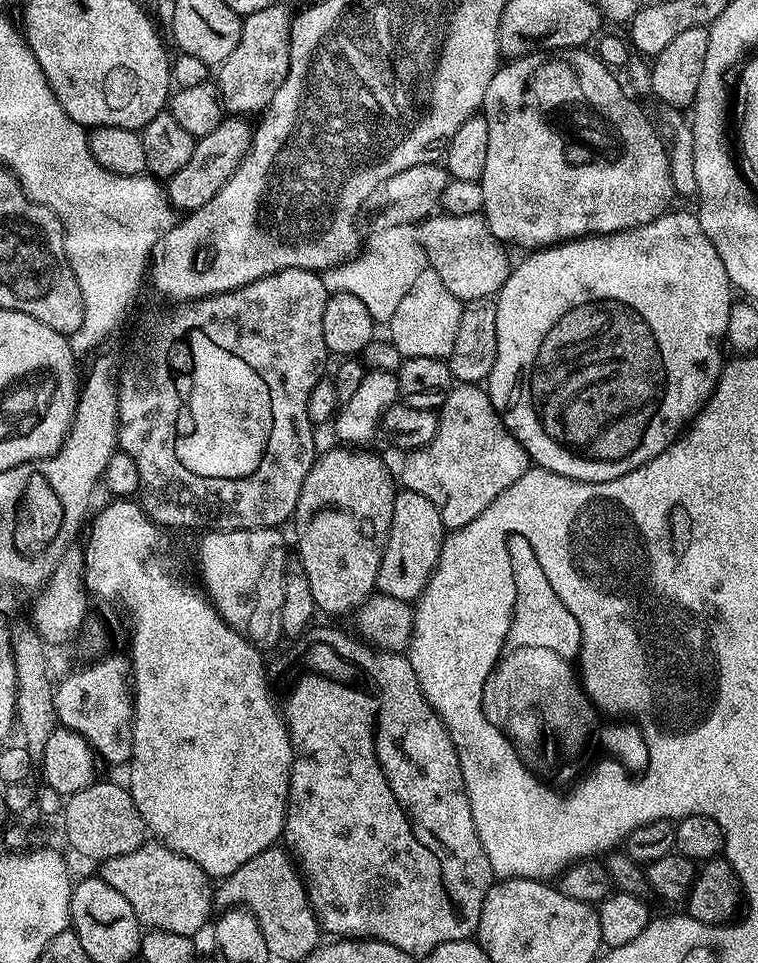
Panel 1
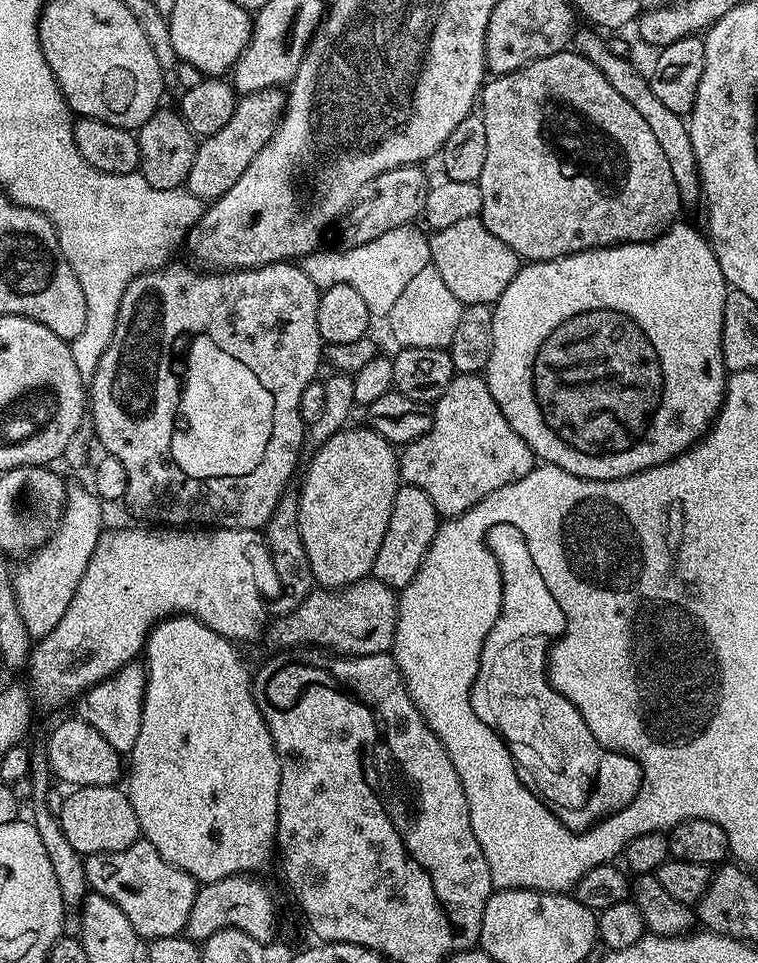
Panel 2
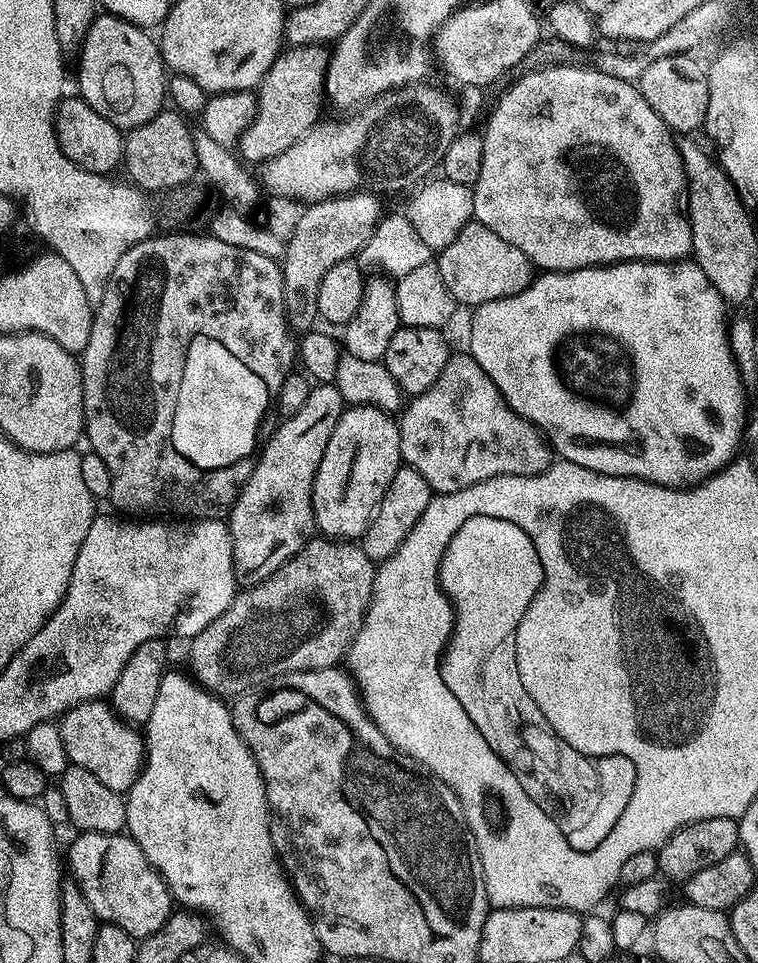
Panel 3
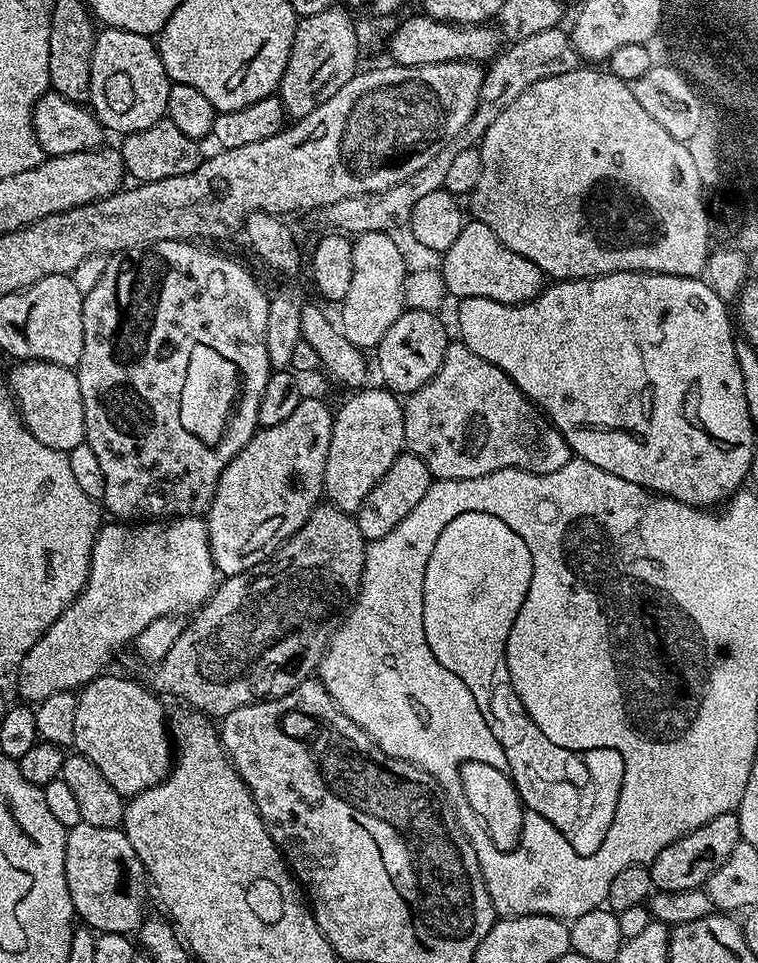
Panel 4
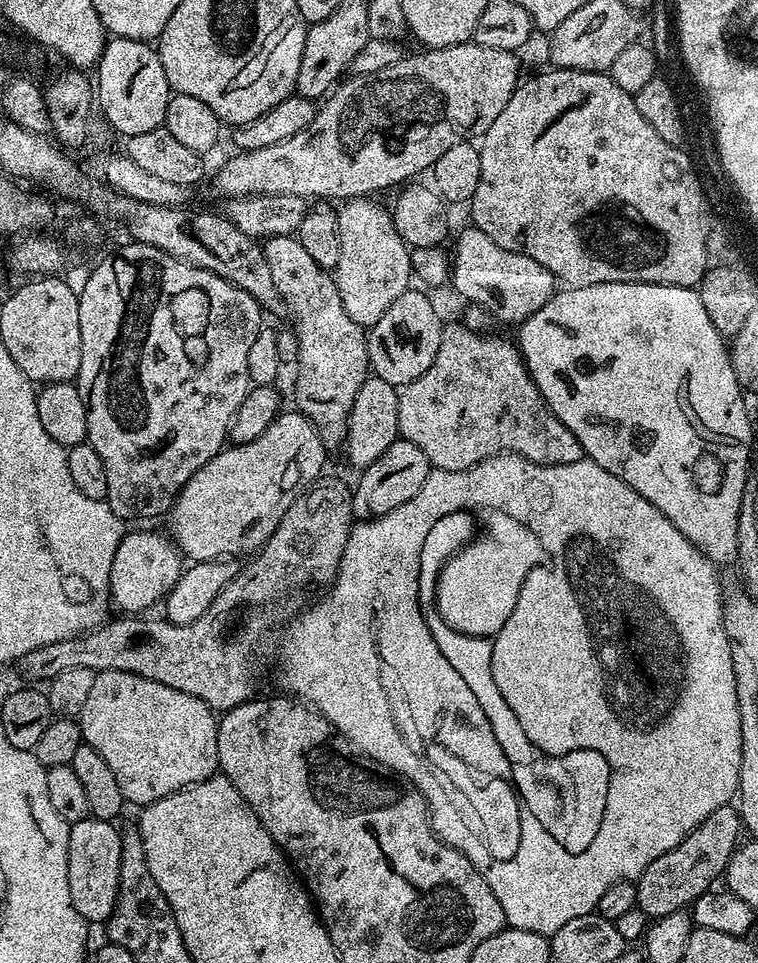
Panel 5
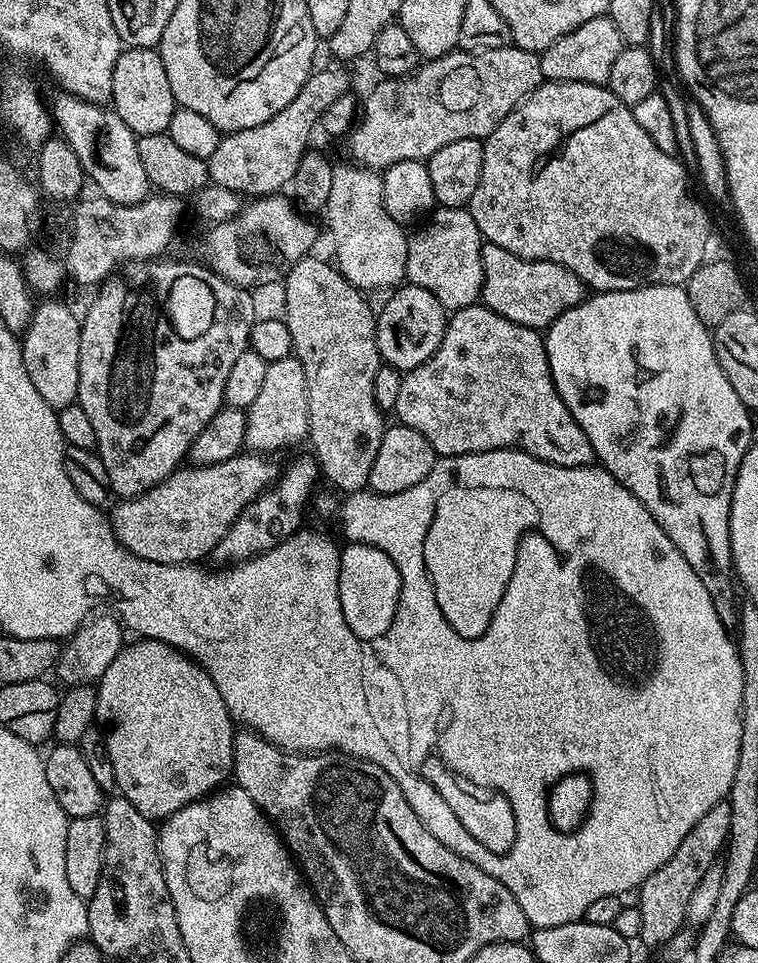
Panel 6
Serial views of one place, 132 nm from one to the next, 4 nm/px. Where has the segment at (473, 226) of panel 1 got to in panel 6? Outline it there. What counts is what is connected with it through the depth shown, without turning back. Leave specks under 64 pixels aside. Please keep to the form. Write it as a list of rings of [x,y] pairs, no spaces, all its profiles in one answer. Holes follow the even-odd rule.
[[[485,243],[482,250],[482,274],[482,303],[490,310],[494,310],[494,314],[502,314],[502,318],[510,318],[510,322],[518,322],[527,328],[547,329],[549,324],[553,324],[566,310],[578,306],[586,296],[586,285],[580,281],[578,274],[566,270],[566,266],[558,266],[545,260],[518,258],[518,254],[510,254],[510,250],[502,250],[502,246],[489,243]]]

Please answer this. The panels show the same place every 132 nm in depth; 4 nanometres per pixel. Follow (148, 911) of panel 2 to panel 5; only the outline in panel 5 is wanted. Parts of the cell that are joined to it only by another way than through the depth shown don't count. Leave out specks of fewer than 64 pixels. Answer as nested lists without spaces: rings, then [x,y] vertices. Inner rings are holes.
[[[80,820],[76,824],[71,825],[68,830],[68,877],[70,878],[70,902],[74,902],[74,910],[78,910],[81,920],[87,920],[89,925],[103,925],[112,916],[112,911],[116,905],[118,898],[118,886],[120,885],[120,838],[121,829],[116,829],[117,825],[110,820]]]

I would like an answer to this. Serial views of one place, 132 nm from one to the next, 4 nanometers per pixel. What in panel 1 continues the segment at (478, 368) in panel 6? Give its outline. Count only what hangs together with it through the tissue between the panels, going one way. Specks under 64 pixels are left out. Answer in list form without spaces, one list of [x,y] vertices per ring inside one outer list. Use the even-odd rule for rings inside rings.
[[[457,383],[450,390],[444,405],[438,409],[438,415],[437,433],[433,440],[424,448],[407,453],[408,461],[400,468],[400,480],[407,491],[430,498],[445,529],[455,530],[474,522],[474,518],[478,518],[478,514],[482,514],[482,510],[486,510],[486,506],[490,506],[502,490],[510,490],[510,486],[514,486],[514,482],[528,472],[530,461],[523,446],[508,433],[494,410],[491,398],[480,384]]]

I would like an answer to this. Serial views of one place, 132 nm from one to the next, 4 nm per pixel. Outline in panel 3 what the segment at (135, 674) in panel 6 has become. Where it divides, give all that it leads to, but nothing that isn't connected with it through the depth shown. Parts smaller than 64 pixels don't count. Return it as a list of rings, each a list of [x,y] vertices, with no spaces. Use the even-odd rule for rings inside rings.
[[[103,699],[87,700],[64,713],[58,727],[62,746],[66,746],[69,765],[90,770],[102,786],[126,794],[134,786],[144,767],[144,736],[133,725],[116,715],[111,703]]]

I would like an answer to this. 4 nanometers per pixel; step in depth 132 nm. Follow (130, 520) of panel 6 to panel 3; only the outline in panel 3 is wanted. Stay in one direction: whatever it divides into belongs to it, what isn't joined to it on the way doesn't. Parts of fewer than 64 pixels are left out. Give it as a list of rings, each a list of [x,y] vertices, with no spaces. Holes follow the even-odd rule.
[[[335,383],[316,384],[302,410],[281,419],[264,453],[263,448],[259,453],[260,462],[255,463],[226,520],[234,541],[236,575],[245,585],[260,584],[273,576],[313,539],[316,528],[312,509],[314,478],[318,474],[318,462],[322,462],[322,454],[326,454],[326,442],[330,442],[330,434],[334,434],[334,426],[338,426],[345,407]]]

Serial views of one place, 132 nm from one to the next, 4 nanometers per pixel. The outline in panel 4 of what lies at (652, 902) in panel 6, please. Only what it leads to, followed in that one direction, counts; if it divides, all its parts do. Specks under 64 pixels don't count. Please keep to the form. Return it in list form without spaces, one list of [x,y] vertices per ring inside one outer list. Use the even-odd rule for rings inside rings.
[[[736,812],[718,814],[718,818],[698,826],[698,830],[670,842],[670,846],[666,846],[666,850],[652,860],[653,889],[658,892],[681,892],[707,885],[714,870],[718,870],[722,862],[730,858],[734,846],[741,840],[739,815]]]

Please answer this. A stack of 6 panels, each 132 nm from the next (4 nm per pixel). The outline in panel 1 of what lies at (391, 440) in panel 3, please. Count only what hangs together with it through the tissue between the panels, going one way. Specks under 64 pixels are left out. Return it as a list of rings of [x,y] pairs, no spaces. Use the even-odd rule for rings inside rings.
[[[335,447],[329,452],[321,451],[306,474],[302,494],[298,494],[294,525],[296,548],[300,551],[299,567],[310,582],[310,594],[314,594],[317,609],[332,616],[344,616],[347,612],[355,613],[376,588],[378,566],[382,562],[384,544],[388,541],[388,531],[392,525],[396,492],[378,457],[355,456],[352,453],[355,451]]]

